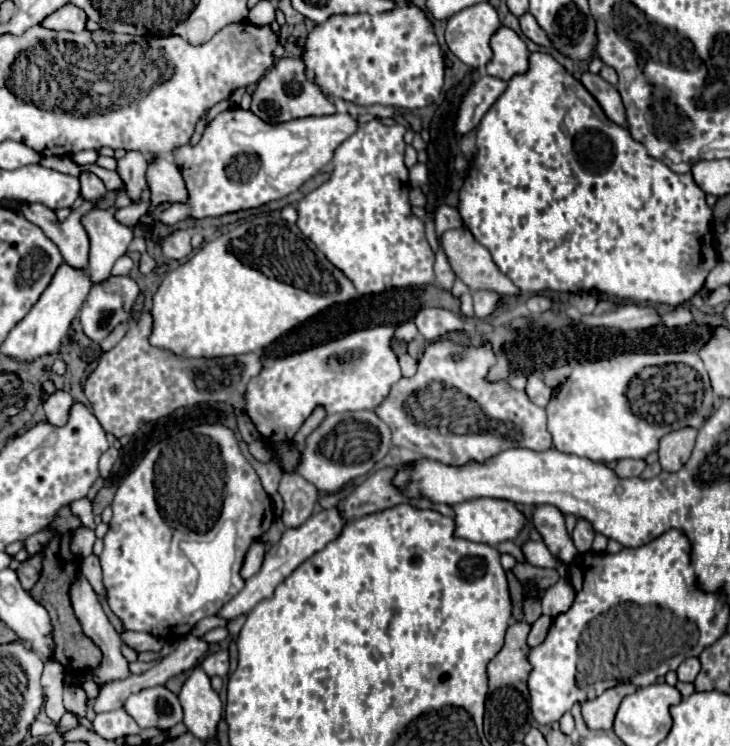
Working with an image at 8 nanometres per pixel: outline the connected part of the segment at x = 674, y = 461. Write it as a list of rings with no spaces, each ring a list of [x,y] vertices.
[[[684,427],[684,429],[672,431],[660,439],[658,455],[660,455],[660,465],[664,471],[672,473],[688,461],[690,453],[694,449],[696,433],[698,431],[694,427]]]

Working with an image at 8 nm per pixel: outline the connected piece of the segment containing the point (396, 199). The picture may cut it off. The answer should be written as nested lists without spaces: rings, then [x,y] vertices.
[[[378,119],[360,125],[334,153],[332,177],[296,203],[300,231],[338,267],[358,289],[360,295],[380,293],[382,289],[426,285],[434,281],[434,253],[424,237],[424,223],[412,213],[408,203],[408,169],[404,165],[402,125],[386,127]]]

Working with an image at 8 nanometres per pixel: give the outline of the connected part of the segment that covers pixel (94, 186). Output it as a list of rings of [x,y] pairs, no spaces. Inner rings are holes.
[[[84,171],[84,173],[80,173],[78,179],[80,179],[80,187],[82,187],[82,197],[84,199],[90,199],[90,201],[98,203],[104,197],[106,187],[94,173],[86,173]]]

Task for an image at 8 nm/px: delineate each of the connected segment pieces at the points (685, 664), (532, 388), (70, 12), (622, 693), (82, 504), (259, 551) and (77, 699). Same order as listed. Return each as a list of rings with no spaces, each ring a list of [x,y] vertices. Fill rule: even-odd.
[[[690,657],[686,661],[682,661],[682,665],[678,667],[678,679],[680,681],[694,681],[700,673],[700,659],[698,657]]]
[[[530,375],[530,377],[528,377],[528,385],[526,385],[526,393],[528,393],[528,397],[530,397],[536,405],[544,407],[544,405],[548,403],[550,395],[552,395],[552,389],[546,387],[542,379]]]
[[[64,5],[58,11],[54,11],[52,15],[48,15],[42,21],[42,25],[46,29],[54,29],[54,31],[80,33],[80,31],[84,31],[84,25],[86,25],[86,13],[76,5]]]
[[[622,683],[622,685],[616,685],[608,691],[604,691],[600,697],[582,703],[582,717],[584,717],[586,725],[590,729],[612,729],[614,715],[618,711],[620,701],[634,691],[636,691],[634,685]]]
[[[86,497],[80,499],[80,501],[74,501],[74,503],[70,505],[70,511],[72,511],[72,515],[76,515],[76,517],[82,521],[84,527],[90,527],[90,529],[96,527],[96,523],[94,523],[94,513],[92,513],[92,503],[90,503]]]
[[[260,539],[250,545],[250,549],[248,549],[246,557],[244,557],[242,569],[240,569],[242,579],[250,579],[254,573],[260,571],[260,565],[264,561],[264,553],[266,553],[266,547],[264,547],[264,543]]]
[[[82,685],[64,687],[64,707],[68,711],[78,713],[78,717],[86,715],[86,693],[84,693]]]

